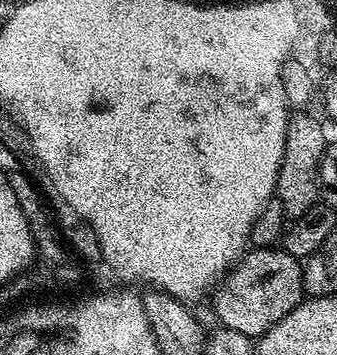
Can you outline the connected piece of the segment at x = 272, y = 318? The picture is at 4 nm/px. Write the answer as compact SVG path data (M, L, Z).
M262 245L254 249L258 251L247 250L213 288L214 315L223 328L257 337L302 302L302 263L287 251L272 248Z

